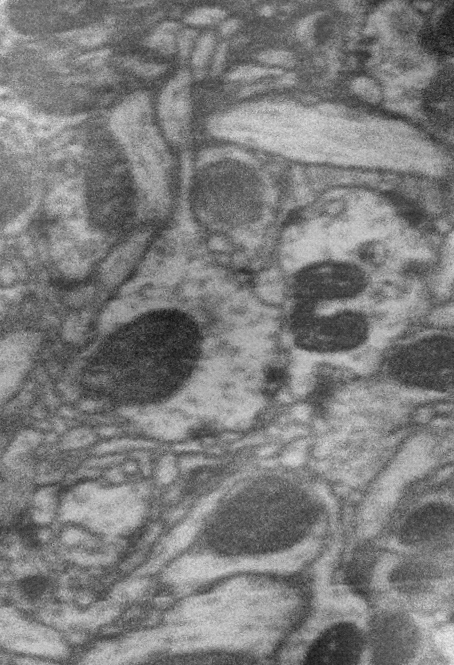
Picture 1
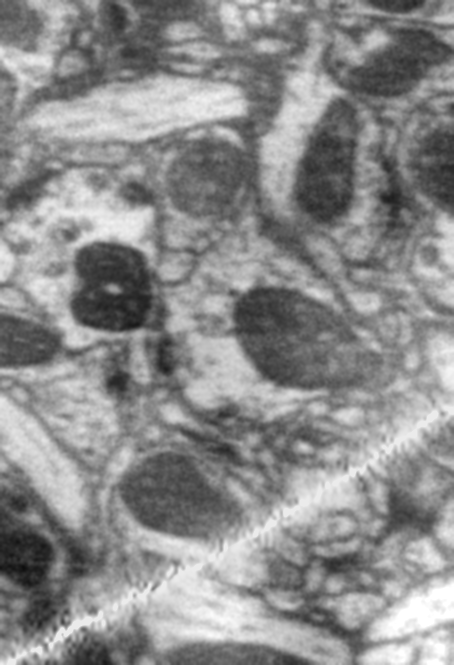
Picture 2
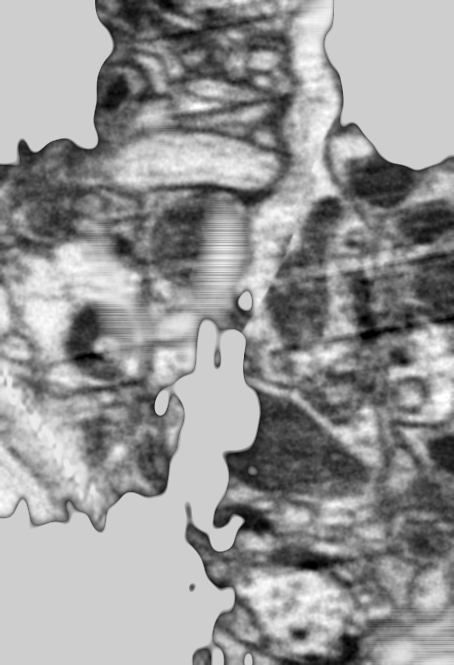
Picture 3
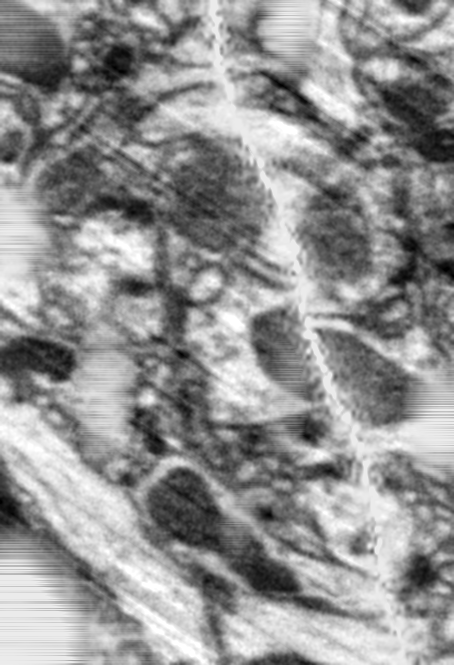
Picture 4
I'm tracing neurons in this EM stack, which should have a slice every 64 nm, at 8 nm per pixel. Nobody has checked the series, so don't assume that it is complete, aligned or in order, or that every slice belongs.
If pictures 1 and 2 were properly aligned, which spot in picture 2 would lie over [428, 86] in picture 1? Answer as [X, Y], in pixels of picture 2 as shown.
[10, 64]

